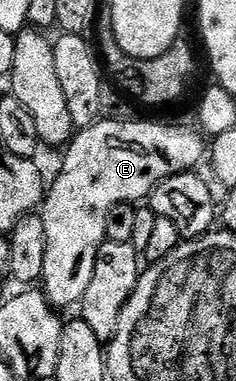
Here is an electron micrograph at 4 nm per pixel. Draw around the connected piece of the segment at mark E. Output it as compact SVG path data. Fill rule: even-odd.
M101 118L95 124L91 124L89 128L79 129L67 145L66 151L68 153L65 154L64 161L60 164L60 173L57 174L53 184L51 181L44 203L38 212L46 226L46 266L42 277L42 291L47 296L48 303L57 310L68 308L71 304L72 307L79 305L80 299L86 294L86 286L90 286L90 278L94 278L96 255L100 247L106 243L106 214L110 214L110 210L119 204L139 205L141 202L147 201L153 190L162 182L166 182L166 178L199 169L200 159L203 161L206 156L206 140L199 131L191 132L190 129L179 128L176 124L155 124L152 120L107 120L107 118Z

